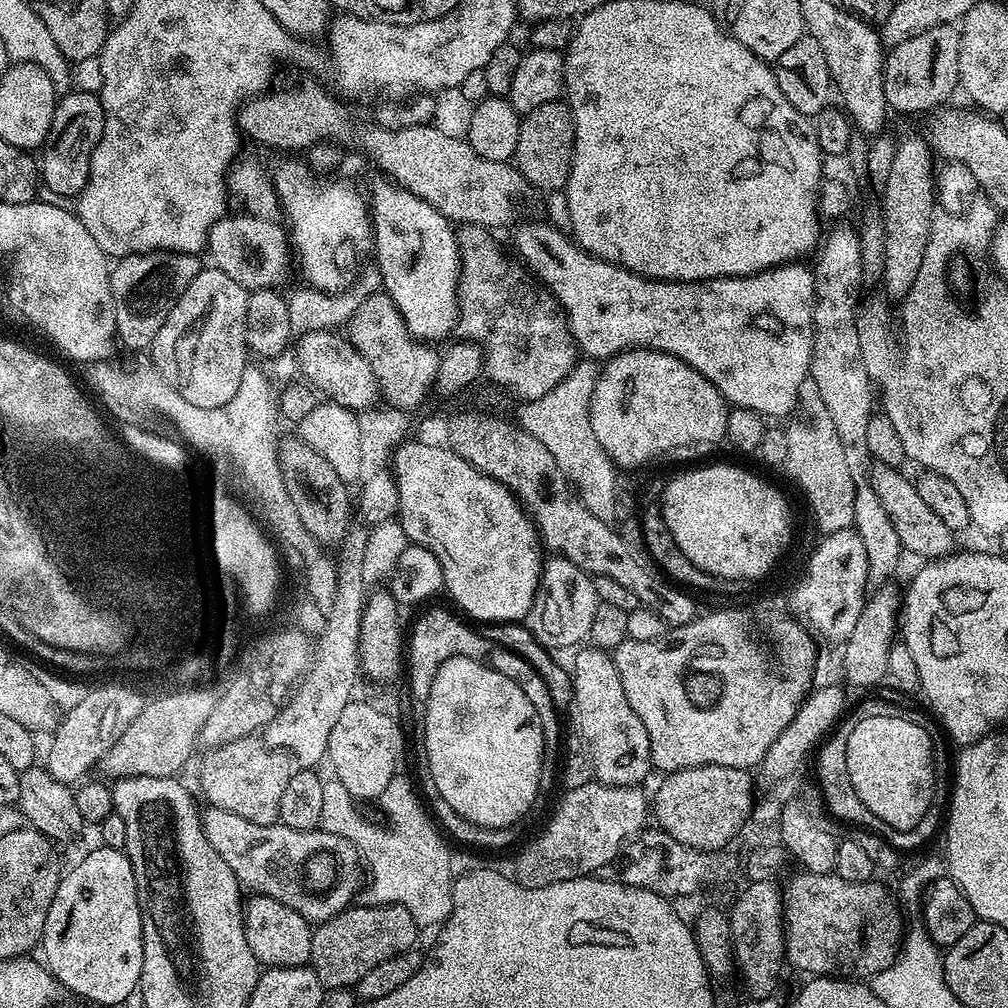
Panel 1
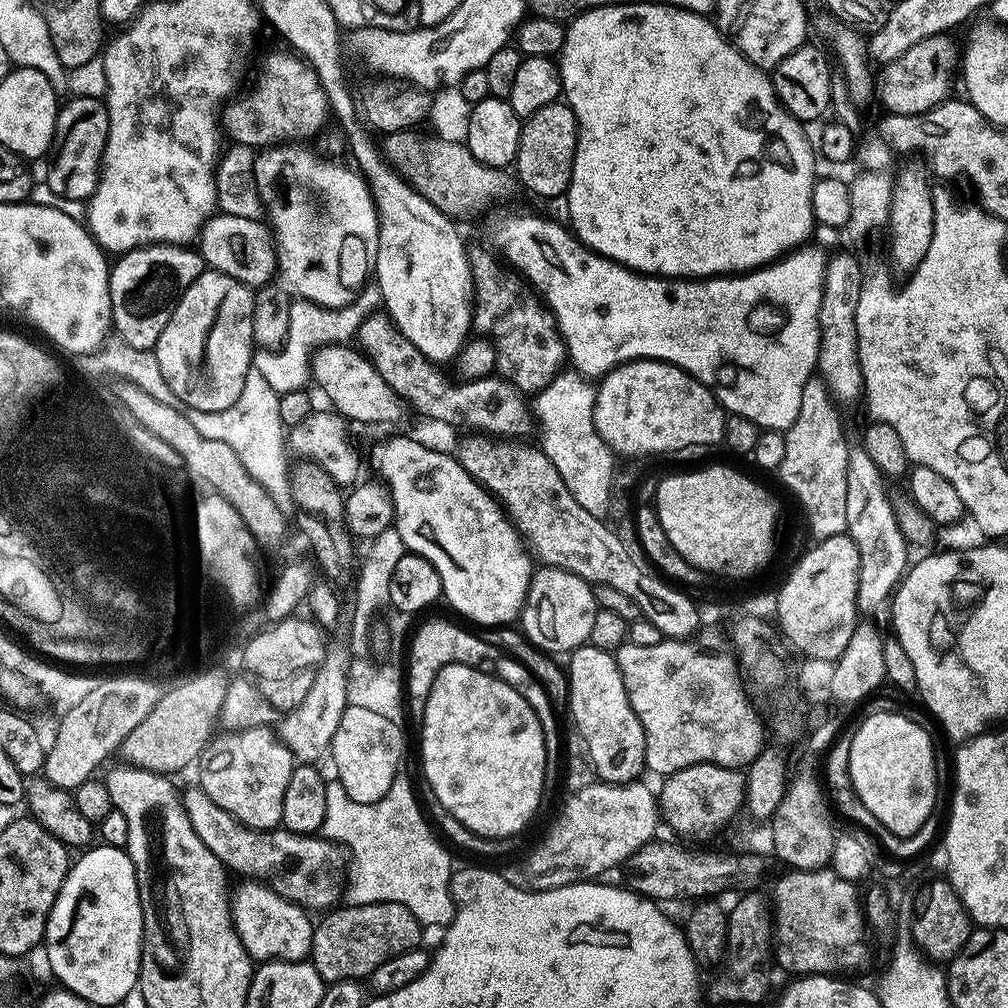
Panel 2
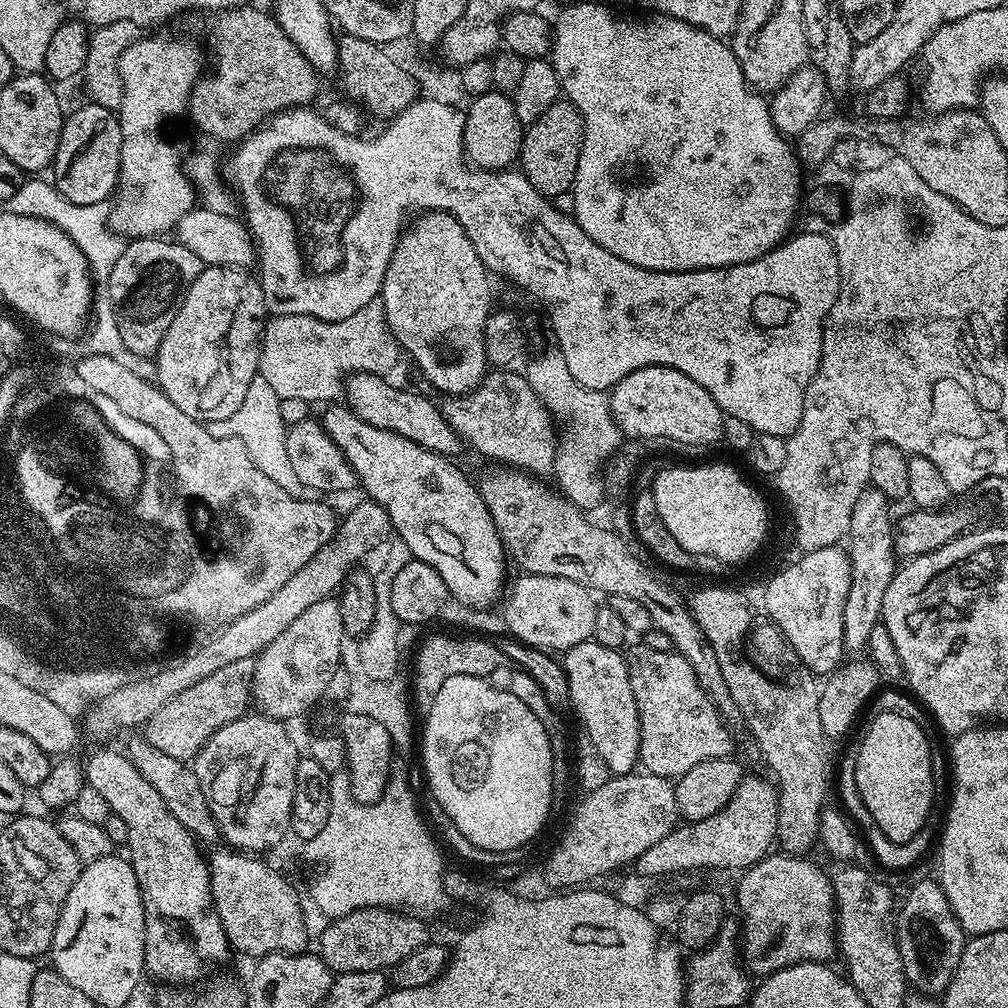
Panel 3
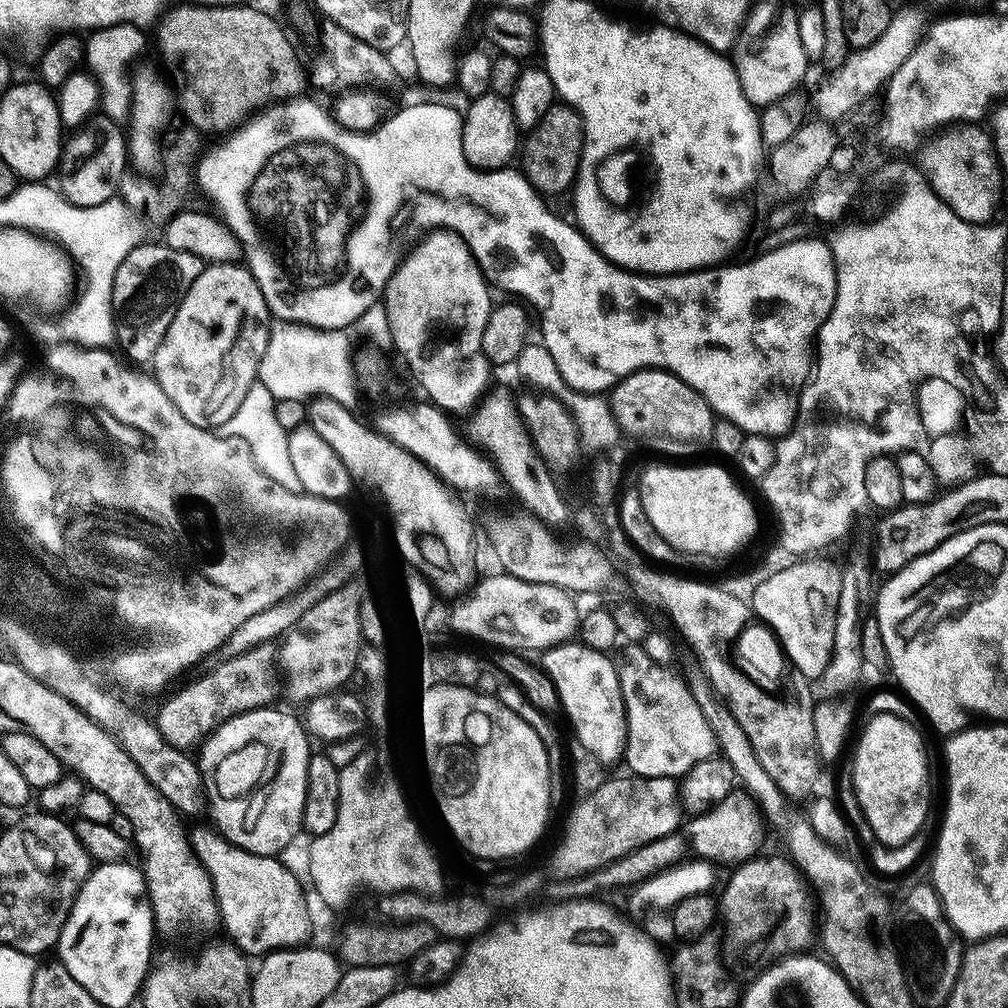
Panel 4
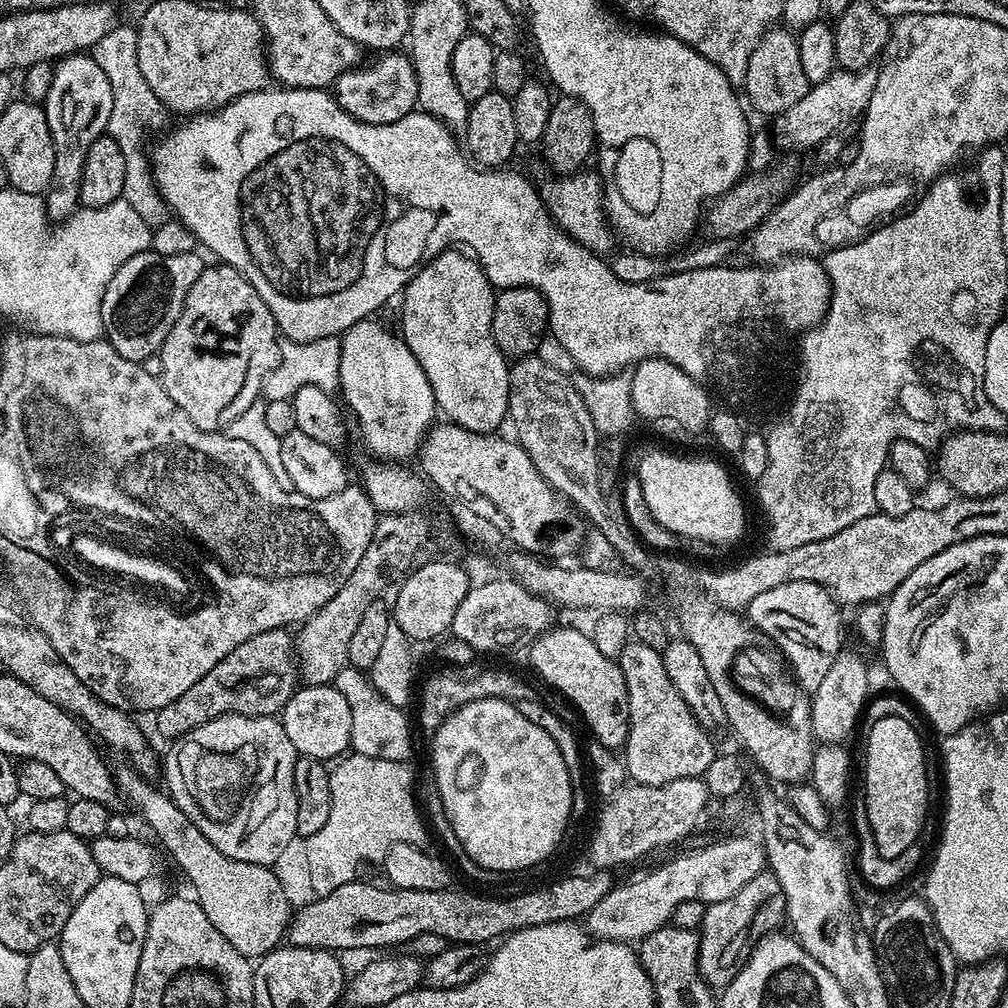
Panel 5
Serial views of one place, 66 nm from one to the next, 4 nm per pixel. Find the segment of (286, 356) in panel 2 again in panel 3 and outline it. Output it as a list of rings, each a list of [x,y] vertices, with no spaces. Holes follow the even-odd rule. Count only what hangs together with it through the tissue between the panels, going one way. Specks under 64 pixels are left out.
[[[381,297],[371,299],[362,310],[342,320],[322,320],[312,315],[275,315],[264,328],[258,374],[283,401],[304,400],[310,404],[315,403],[314,400],[339,399],[346,373],[363,366],[365,371],[382,377],[387,385],[407,390],[412,384],[408,374],[410,366],[407,361],[400,362],[402,349],[385,324],[384,316]]]

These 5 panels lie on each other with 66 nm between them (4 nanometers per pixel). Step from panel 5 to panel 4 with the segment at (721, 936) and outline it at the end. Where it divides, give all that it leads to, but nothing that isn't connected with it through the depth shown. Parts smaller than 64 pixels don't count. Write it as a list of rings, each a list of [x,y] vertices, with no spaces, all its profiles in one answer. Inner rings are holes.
[[[765,854],[743,861],[727,882],[724,894],[718,900],[718,912],[722,920],[736,920],[732,928],[722,928],[721,961],[725,967],[738,965],[746,960],[770,960],[789,955],[791,952],[803,951],[811,938],[814,938],[814,912],[810,910],[812,903],[807,885],[794,864],[782,854],[764,856]]]

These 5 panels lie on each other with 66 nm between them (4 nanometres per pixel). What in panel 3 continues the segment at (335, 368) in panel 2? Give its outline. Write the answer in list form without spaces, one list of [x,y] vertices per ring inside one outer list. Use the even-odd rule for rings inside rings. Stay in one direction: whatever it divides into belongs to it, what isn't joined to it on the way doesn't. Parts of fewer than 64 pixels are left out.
[[[358,370],[351,373],[347,379],[346,402],[352,412],[363,421],[379,428],[390,429],[428,451],[443,456],[450,455],[456,444],[458,445],[456,433],[449,427],[443,411],[414,391],[410,388],[407,390],[393,388],[387,385],[382,377],[372,372]]]

